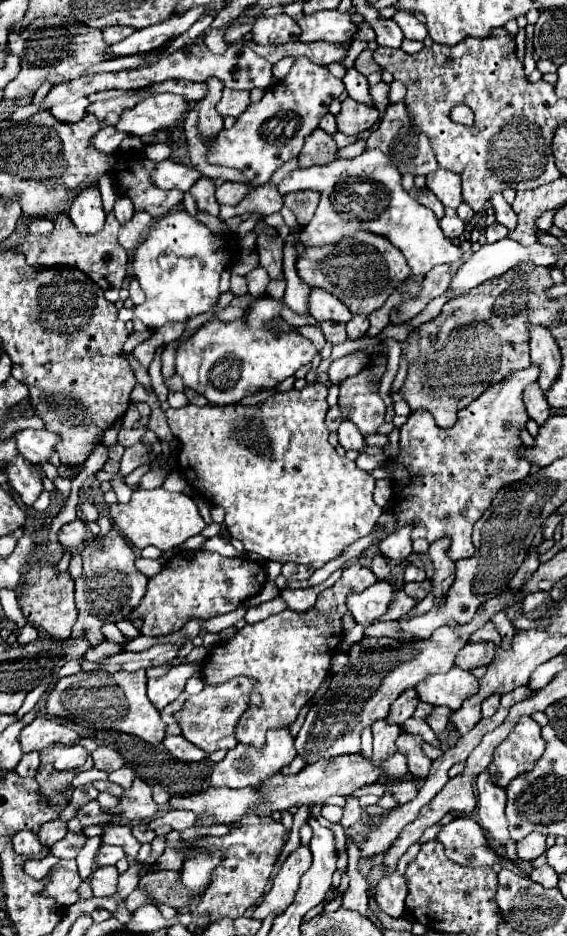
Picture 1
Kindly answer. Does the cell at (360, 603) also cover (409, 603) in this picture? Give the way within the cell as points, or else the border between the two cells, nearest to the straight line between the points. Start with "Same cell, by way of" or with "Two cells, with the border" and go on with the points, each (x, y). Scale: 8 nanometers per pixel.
Two cells, with the border (382, 620), (382, 618), (386, 615), (386, 612), (388, 612), (390, 604), (393, 604), (397, 588)

